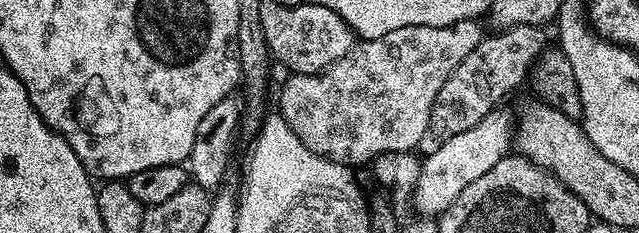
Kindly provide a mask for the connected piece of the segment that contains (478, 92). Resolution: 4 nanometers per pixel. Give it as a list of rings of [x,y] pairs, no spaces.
[[[517,25],[511,29],[494,31],[494,34],[483,36],[476,48],[471,51],[466,58],[444,79],[444,87],[440,87],[440,95],[436,95],[434,105],[430,109],[430,122],[426,128],[426,133],[420,139],[418,149],[423,154],[430,154],[436,151],[446,140],[451,139],[468,128],[476,127],[478,123],[489,113],[495,112],[499,108],[501,101],[517,87],[518,84],[527,80],[536,59],[543,52],[542,48],[546,43],[545,28],[536,25]]]

